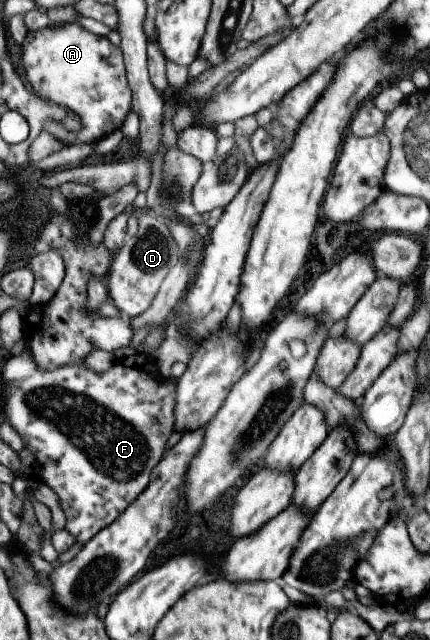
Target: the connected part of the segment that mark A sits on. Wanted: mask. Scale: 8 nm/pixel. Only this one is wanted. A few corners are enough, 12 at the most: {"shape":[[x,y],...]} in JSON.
{"shape":[[79,22],[30,32],[34,91],[75,112],[66,145],[121,130],[134,92],[121,45]]}

